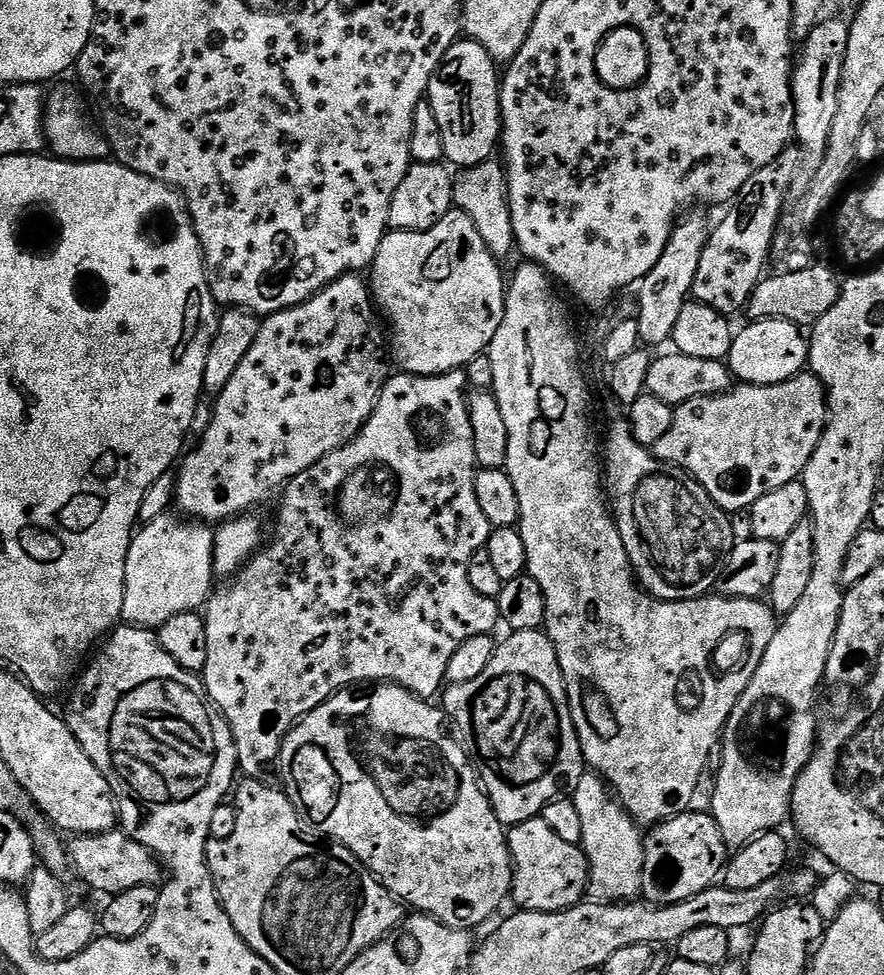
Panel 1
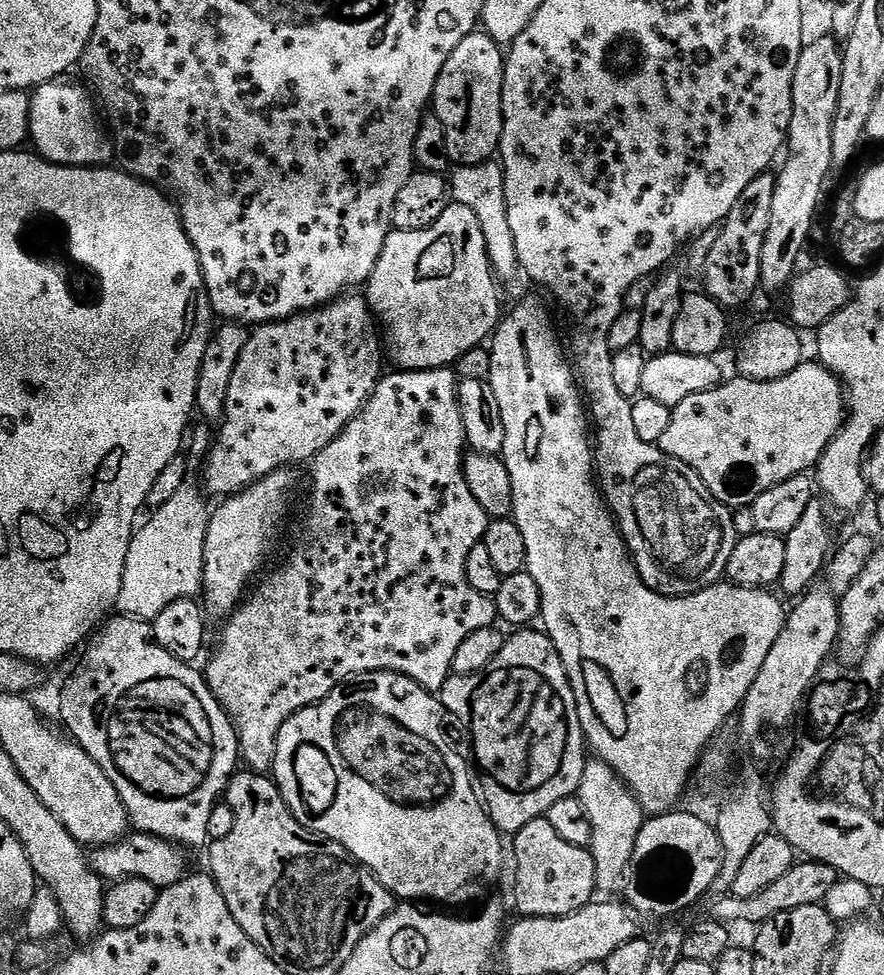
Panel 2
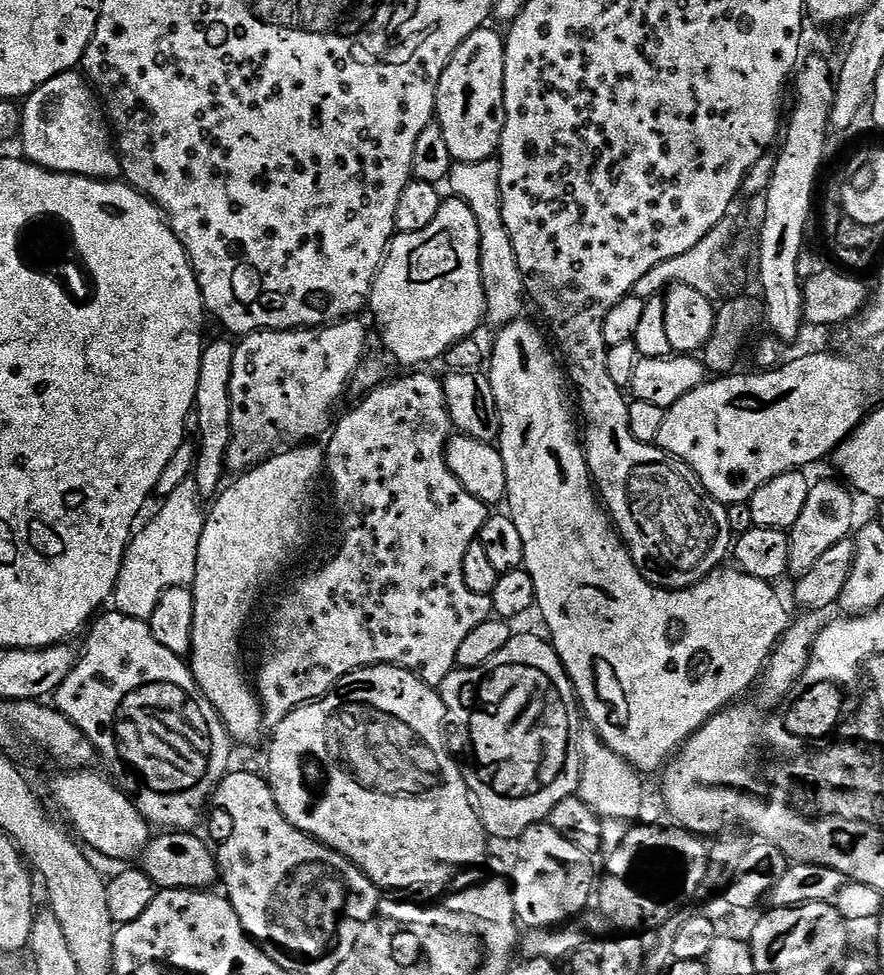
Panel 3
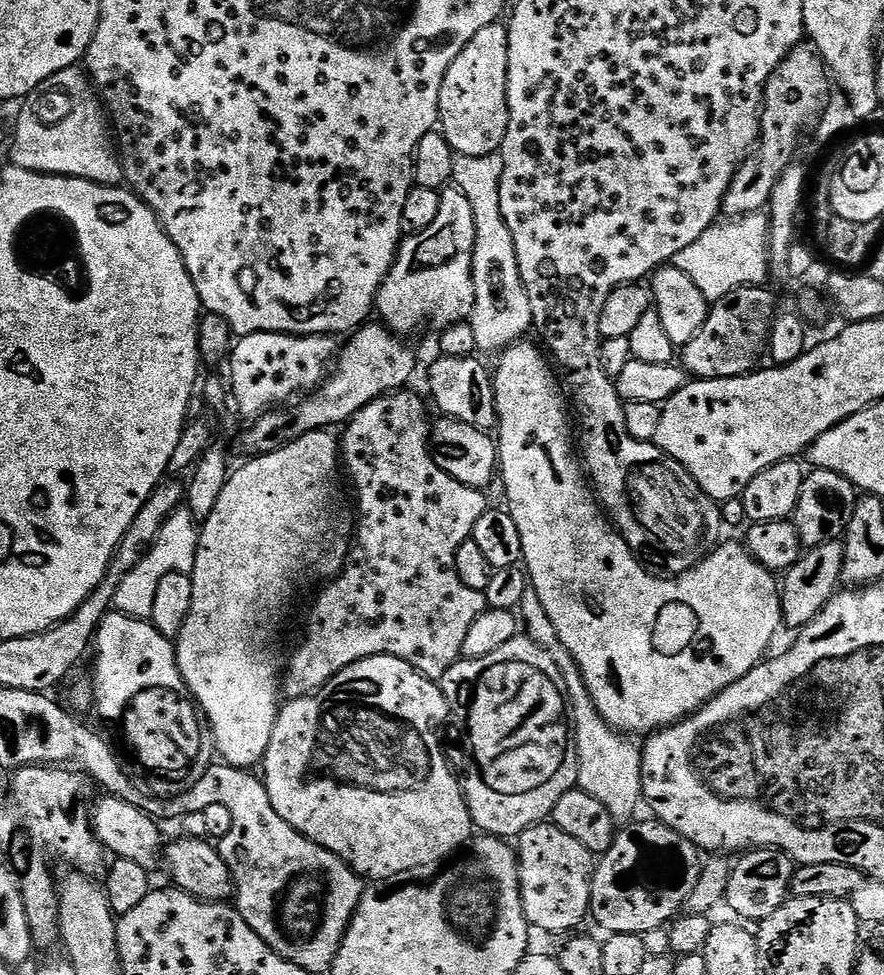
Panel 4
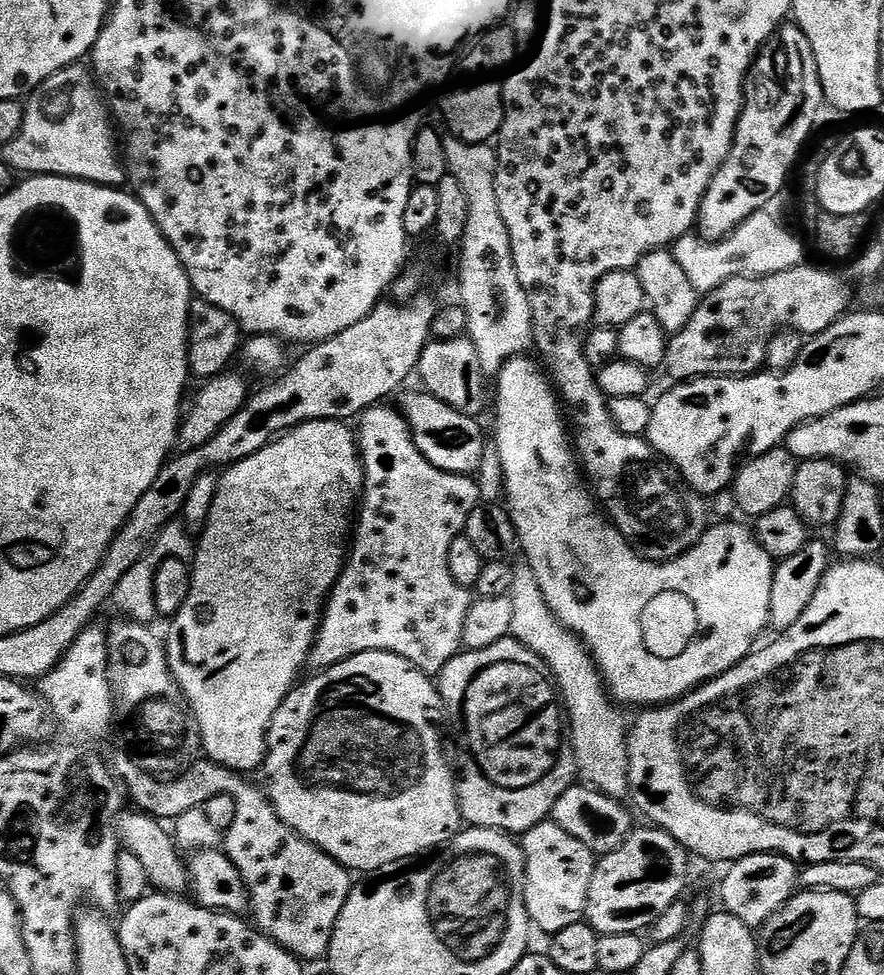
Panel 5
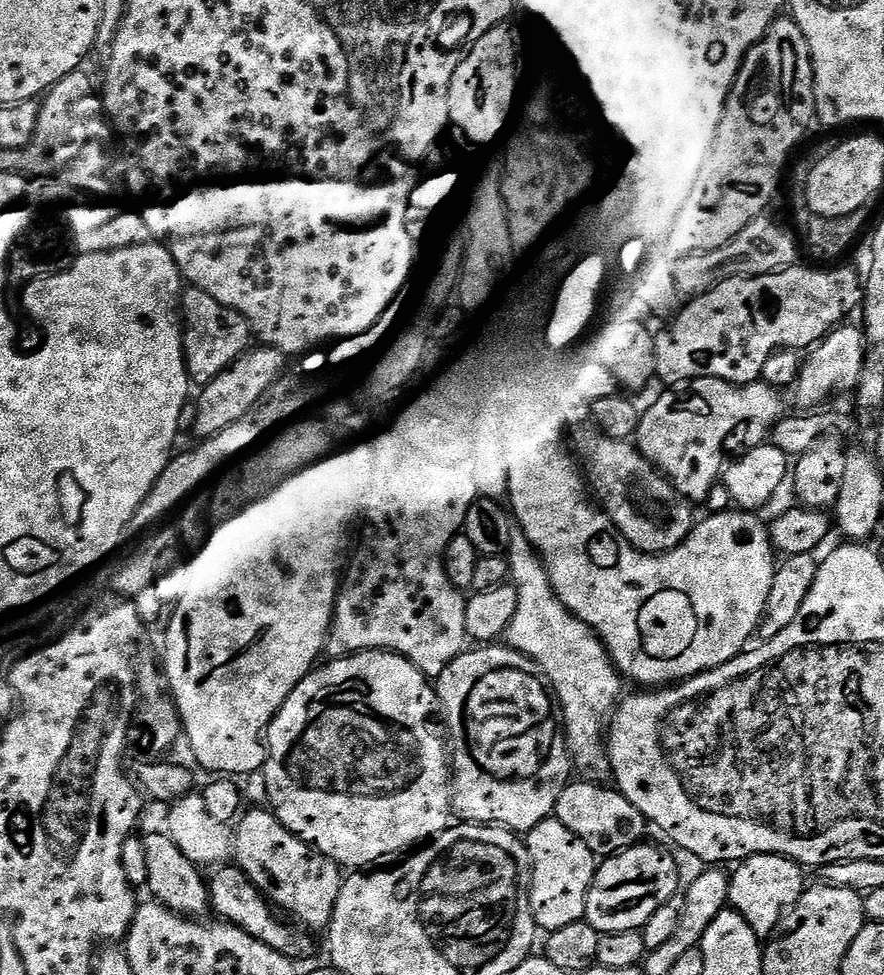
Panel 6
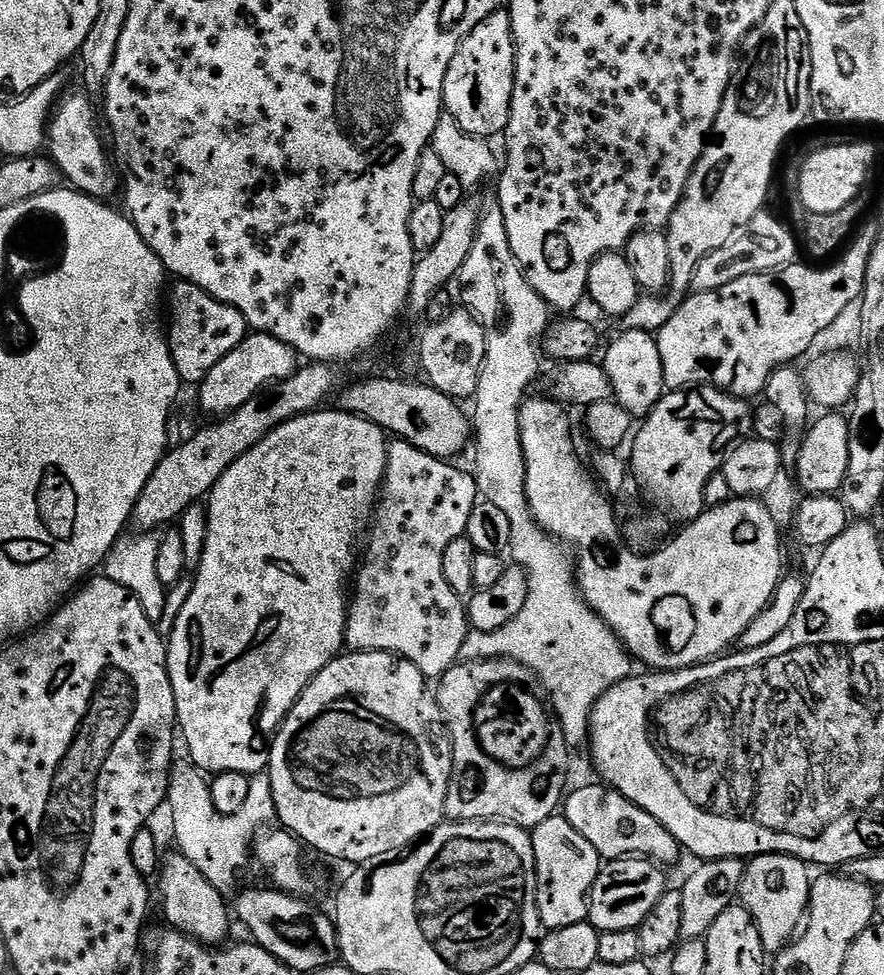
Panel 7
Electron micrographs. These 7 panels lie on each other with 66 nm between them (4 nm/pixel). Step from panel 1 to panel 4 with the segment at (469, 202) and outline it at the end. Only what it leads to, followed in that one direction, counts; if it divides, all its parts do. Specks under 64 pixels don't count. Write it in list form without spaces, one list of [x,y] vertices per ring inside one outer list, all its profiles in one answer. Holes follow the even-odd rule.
[[[499,152],[482,154],[481,156],[461,156],[454,158],[454,170],[451,183],[466,196],[474,212],[474,250],[473,250],[473,286],[474,304],[470,323],[474,330],[474,342],[480,352],[499,354],[514,343],[523,341],[527,332],[533,331],[530,298],[526,298],[526,290],[522,282],[522,274],[518,270],[518,254],[514,250],[514,238],[510,234],[510,226],[502,218],[502,194],[500,179],[502,178],[502,158]]]

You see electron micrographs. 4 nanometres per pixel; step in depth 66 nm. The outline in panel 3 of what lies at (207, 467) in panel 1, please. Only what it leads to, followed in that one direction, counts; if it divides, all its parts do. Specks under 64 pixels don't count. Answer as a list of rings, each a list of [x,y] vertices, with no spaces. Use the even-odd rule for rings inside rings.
[[[345,318],[337,320],[334,324],[322,324],[319,328],[293,328],[291,330],[261,330],[259,332],[251,332],[249,336],[243,337],[236,344],[236,353],[234,354],[234,370],[230,378],[230,422],[232,423],[232,441],[228,447],[228,459],[226,461],[229,469],[233,468],[233,473],[240,474],[250,468],[268,459],[277,450],[283,449],[285,446],[300,446],[305,442],[312,442],[315,436],[323,437],[329,431],[330,425],[333,423],[332,407],[339,402],[347,390],[348,384],[353,383],[356,371],[360,369],[360,365],[366,359],[366,351],[368,348],[368,332],[364,329],[364,324],[360,318]]]

